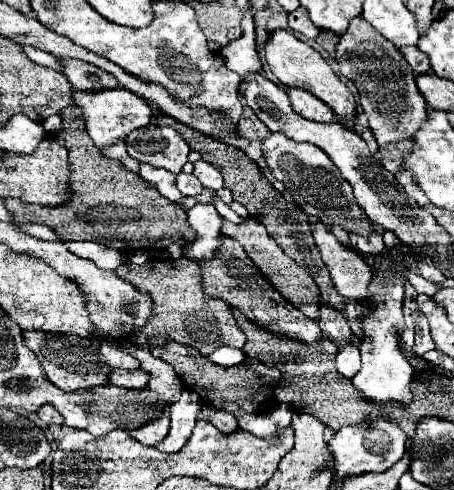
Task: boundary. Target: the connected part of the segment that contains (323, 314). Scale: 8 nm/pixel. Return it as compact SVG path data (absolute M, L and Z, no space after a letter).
M320 306L320 320L318 320L324 336L332 342L336 342L340 348L352 344L352 330L346 322L346 318L334 310L332 306Z

